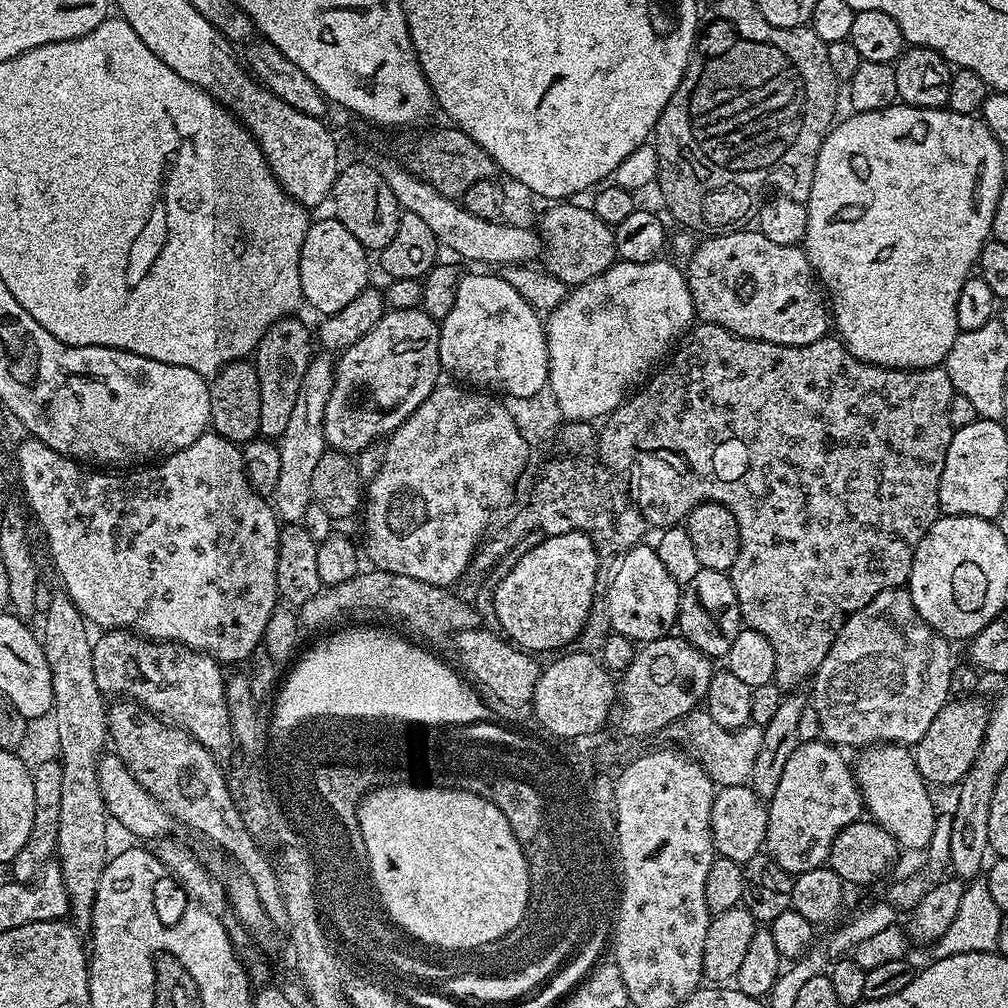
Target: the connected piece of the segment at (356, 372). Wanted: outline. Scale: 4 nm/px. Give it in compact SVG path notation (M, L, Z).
M417 306L410 310L388 310L383 318L370 330L370 334L362 334L354 346L345 348L335 361L336 373L334 386L330 390L330 398L326 402L324 415L324 442L329 449L337 452L358 454L366 446L391 437L396 429L401 428L418 410L418 406L430 395L442 376L438 342L440 326L438 321L430 318L424 309Z

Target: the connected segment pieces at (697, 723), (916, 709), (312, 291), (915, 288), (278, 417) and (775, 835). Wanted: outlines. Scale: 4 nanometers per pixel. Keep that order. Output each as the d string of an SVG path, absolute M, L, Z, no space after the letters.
M697 710L668 727L666 736L677 740L677 742L672 741L677 745L685 744L685 746L680 746L687 749L697 764L701 764L713 784L725 788L726 786L748 784L751 781L754 761L758 759L758 750L762 750L764 730L761 725L754 723L733 732L722 730L722 726L718 726L718 722L714 722L714 718L710 718L707 710Z
M907 587L882 590L878 598L845 622L838 638L834 638L834 646L830 646L830 654L822 658L822 666L818 666L811 681L810 707L818 714L823 739L836 746L849 744L855 750L881 744L915 746L926 734L930 722L938 718L938 710L950 699L954 688L952 648L918 614Z
M335 218L313 219L306 230L300 255L300 294L305 305L324 316L333 316L342 306L347 306L363 288L369 287L369 253Z
M897 102L882 110L852 112L848 114L848 117L844 121L842 120L828 133L816 155L813 186L810 187L810 196L807 200L808 218L806 220L806 234L802 241L802 247L808 254L808 261L815 268L816 275L826 293L827 299L830 301L830 320L834 325L835 335L848 347L850 354L854 354L854 358L858 358L863 364L879 364L881 368L906 369L934 368L943 365L950 354L950 346L954 346L956 335L961 331L958 326L958 294L962 294L962 286L973 275L985 240L989 239L992 235L994 210L998 210L998 198L1002 194L1002 186L1006 183L1006 176L1004 176L1004 156L1006 156L1006 149L998 142L998 138L994 138L994 134L990 134L990 130L984 125L983 119L979 115L967 116L966 114L958 114L947 106L942 108L912 108L909 104Z
M297 318L275 320L262 334L254 353L254 363L258 374L258 386L262 394L262 418L260 419L260 436L278 438L286 430L286 422L290 422L290 410L294 410L294 402L298 402L298 386L302 386L302 374L306 374L306 366L314 355L314 336Z
M823 739L803 741L790 754L786 767L782 770L782 779L778 781L778 790L767 801L768 829L766 830L766 852L772 856L782 870L795 874L814 870L827 865L828 855L837 834L855 820L861 819L862 801L860 787L856 785L856 773L851 763L844 761L839 747Z

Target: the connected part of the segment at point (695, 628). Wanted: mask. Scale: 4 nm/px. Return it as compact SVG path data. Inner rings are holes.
M701 567L698 574L694 574L694 578L690 578L690 582L683 585L676 622L679 635L698 650L702 650L702 654L709 658L727 657L730 646L734 646L734 638L738 638L742 627L738 594L734 594L731 575Z

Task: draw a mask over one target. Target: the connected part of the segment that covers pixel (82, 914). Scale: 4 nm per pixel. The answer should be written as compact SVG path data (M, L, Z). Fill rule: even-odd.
M62 588L52 591L49 609L42 614L42 630L40 629L43 654L46 655L47 666L50 667L52 713L56 718L59 742L59 759L63 766L61 783L61 817L59 818L56 856L63 870L63 886L68 894L69 911L73 921L84 926L91 923L93 900L96 897L98 882L110 856L108 852L108 815L102 802L101 791L98 790L97 762L103 755L108 742L108 722L106 700L98 690L94 679L93 641L88 636L87 621L81 615L73 600Z

